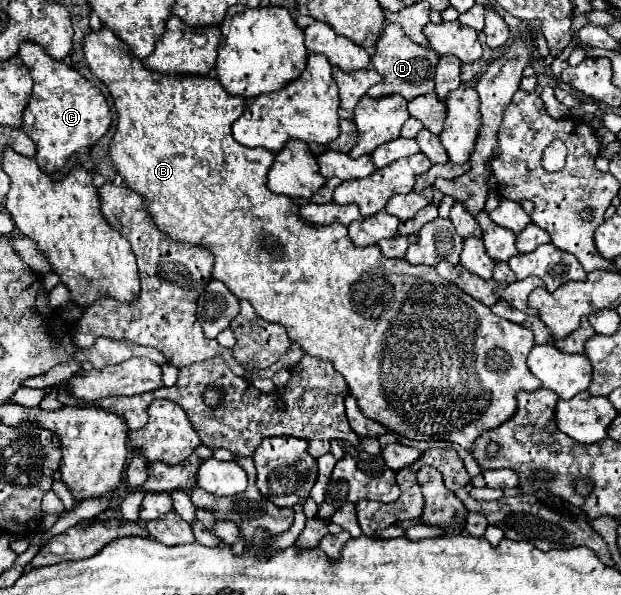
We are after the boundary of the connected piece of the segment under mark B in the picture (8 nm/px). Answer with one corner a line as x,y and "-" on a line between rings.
100,28
98,32
92,32
86,36
84,42
84,56
86,62
92,70
94,76
98,76
108,88
110,94
114,96
114,106
118,110
118,128
114,134
114,144
110,146
110,158
118,170
118,174
124,178
128,188
132,188
136,194
140,194
146,202
146,210
152,216
154,224
166,232
168,238
174,238
176,242
186,242
186,244
196,244
214,254
214,272
212,276
228,286
228,290
240,298
248,300
256,314
268,322
276,322
286,328
288,336
292,342
300,344
304,352
330,360
334,368
346,378
350,386
350,394
354,394
360,410
364,412
366,418
376,420
384,424
390,432
396,432
404,438
410,440
450,440
460,444
464,450
470,450
480,436
480,432
490,430
506,422
508,418
514,416
516,412
516,390
536,390
540,388
540,380
528,370
526,366
526,356
530,348
534,346
534,336
528,328
520,324
512,324
496,314
488,306
482,306
478,300
462,292
456,284
446,282
442,276
432,266
414,266
408,264
404,258
384,258
378,246
354,246
350,242
348,230
342,224
330,224
330,226
316,226
300,220
292,200
284,194
274,194
266,186
266,174
268,168
272,166
274,154
264,150
264,148
246,148
238,144
232,136
232,122
240,118
240,114
246,108
246,100
240,96
228,94
218,80
208,78
208,76
170,76
170,74
160,74
148,70
142,60
136,60
132,52
126,48
126,44
112,34
108,28

